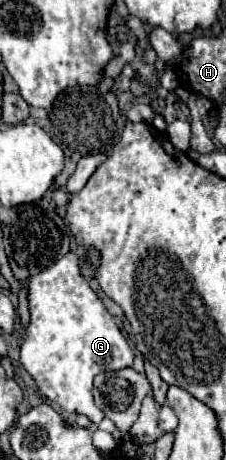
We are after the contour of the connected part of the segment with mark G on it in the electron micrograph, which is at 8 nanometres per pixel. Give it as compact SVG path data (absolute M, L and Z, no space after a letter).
M74 251L66 253L58 263L46 267L38 275L30 277L28 283L28 301L30 301L30 325L28 335L20 349L20 363L34 377L40 393L50 401L58 403L66 413L84 413L92 423L100 423L104 413L94 405L92 399L92 379L102 371L132 367L134 353L116 327L112 315L106 311L98 295L90 289L86 279L80 275L80 259Z

